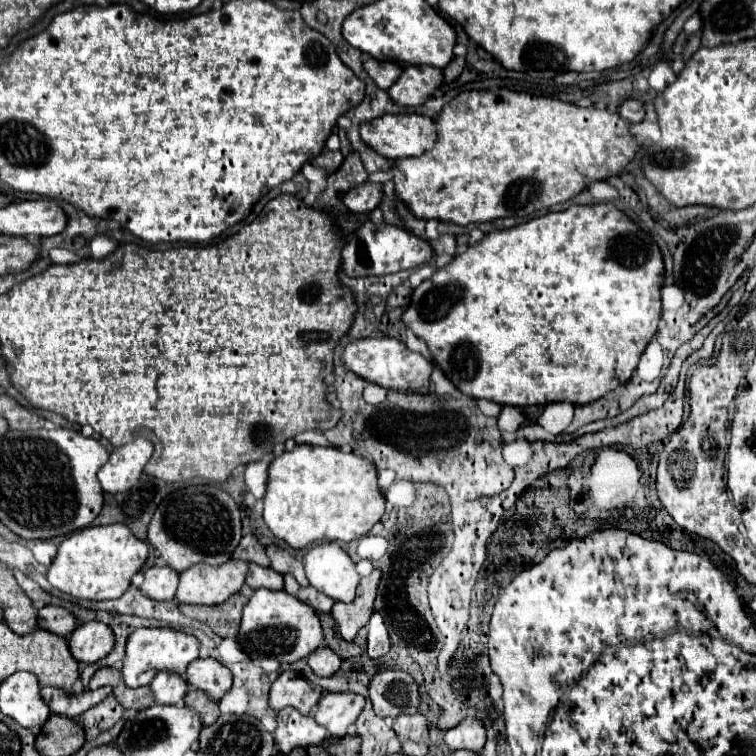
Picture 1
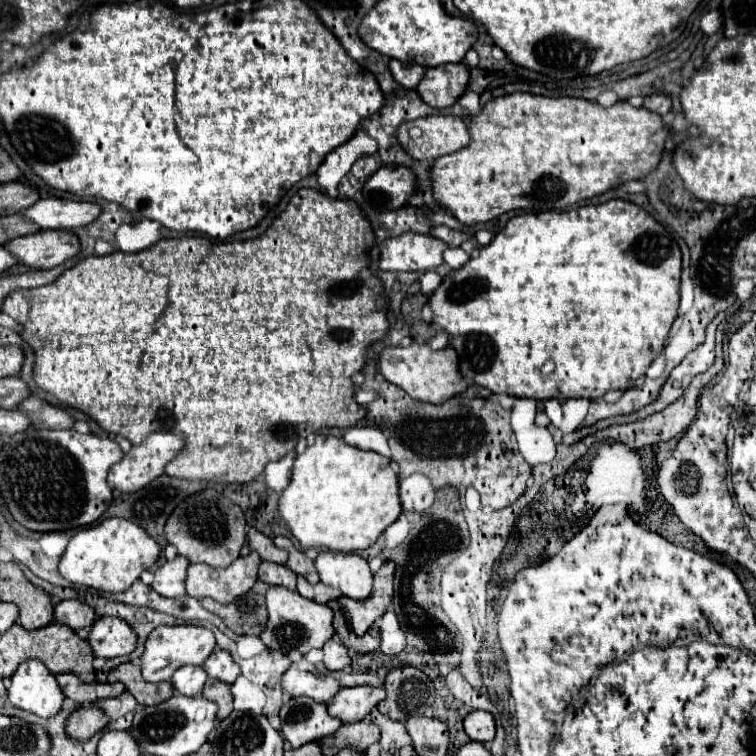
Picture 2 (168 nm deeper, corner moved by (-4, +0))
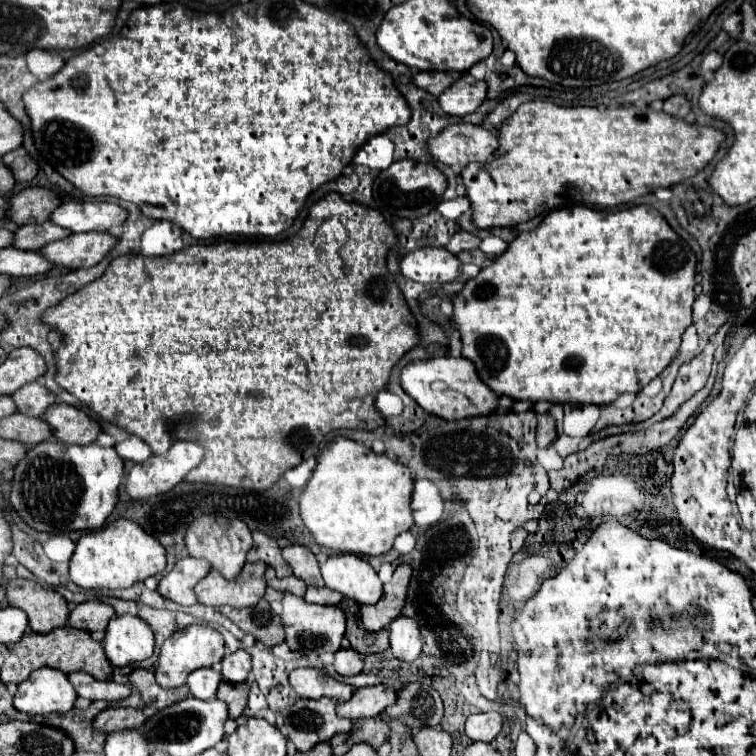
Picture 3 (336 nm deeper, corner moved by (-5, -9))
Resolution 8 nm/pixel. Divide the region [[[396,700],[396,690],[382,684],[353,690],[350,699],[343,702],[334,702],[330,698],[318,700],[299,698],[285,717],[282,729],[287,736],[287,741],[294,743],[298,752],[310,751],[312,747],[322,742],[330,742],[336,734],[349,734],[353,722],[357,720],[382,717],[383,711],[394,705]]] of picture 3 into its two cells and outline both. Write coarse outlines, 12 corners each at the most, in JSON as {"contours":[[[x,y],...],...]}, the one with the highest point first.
{"contours":[[[385,685],[353,690],[337,702],[336,716],[382,717],[396,703],[397,692]],[[330,698],[296,700],[282,728],[298,752],[353,722],[336,716]]]}

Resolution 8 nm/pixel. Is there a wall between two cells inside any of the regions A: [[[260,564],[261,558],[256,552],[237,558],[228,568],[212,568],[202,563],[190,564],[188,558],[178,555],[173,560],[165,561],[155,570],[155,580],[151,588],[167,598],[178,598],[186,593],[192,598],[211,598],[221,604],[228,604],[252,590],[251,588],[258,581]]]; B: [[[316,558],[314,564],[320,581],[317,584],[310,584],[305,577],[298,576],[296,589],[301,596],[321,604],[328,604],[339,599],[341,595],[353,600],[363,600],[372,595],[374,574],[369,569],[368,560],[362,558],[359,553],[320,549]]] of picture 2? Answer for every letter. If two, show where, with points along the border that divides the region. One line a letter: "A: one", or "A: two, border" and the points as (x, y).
A: two, border (190, 564), (187, 567), (185, 577), (186, 592)
B: two, border (320, 581), (337, 588), (342, 594)

